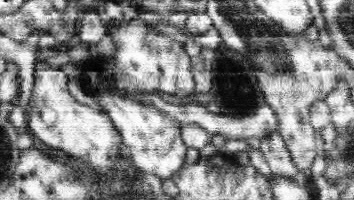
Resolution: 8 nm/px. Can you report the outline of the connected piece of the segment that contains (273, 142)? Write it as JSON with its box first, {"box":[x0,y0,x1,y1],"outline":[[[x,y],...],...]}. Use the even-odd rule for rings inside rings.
{"box":[258,131,306,182],"outline":[[[277,131],[270,132],[260,139],[258,148],[262,151],[274,176],[278,175],[305,182],[306,177],[300,173],[299,169],[296,169],[286,147],[286,142]]]}

